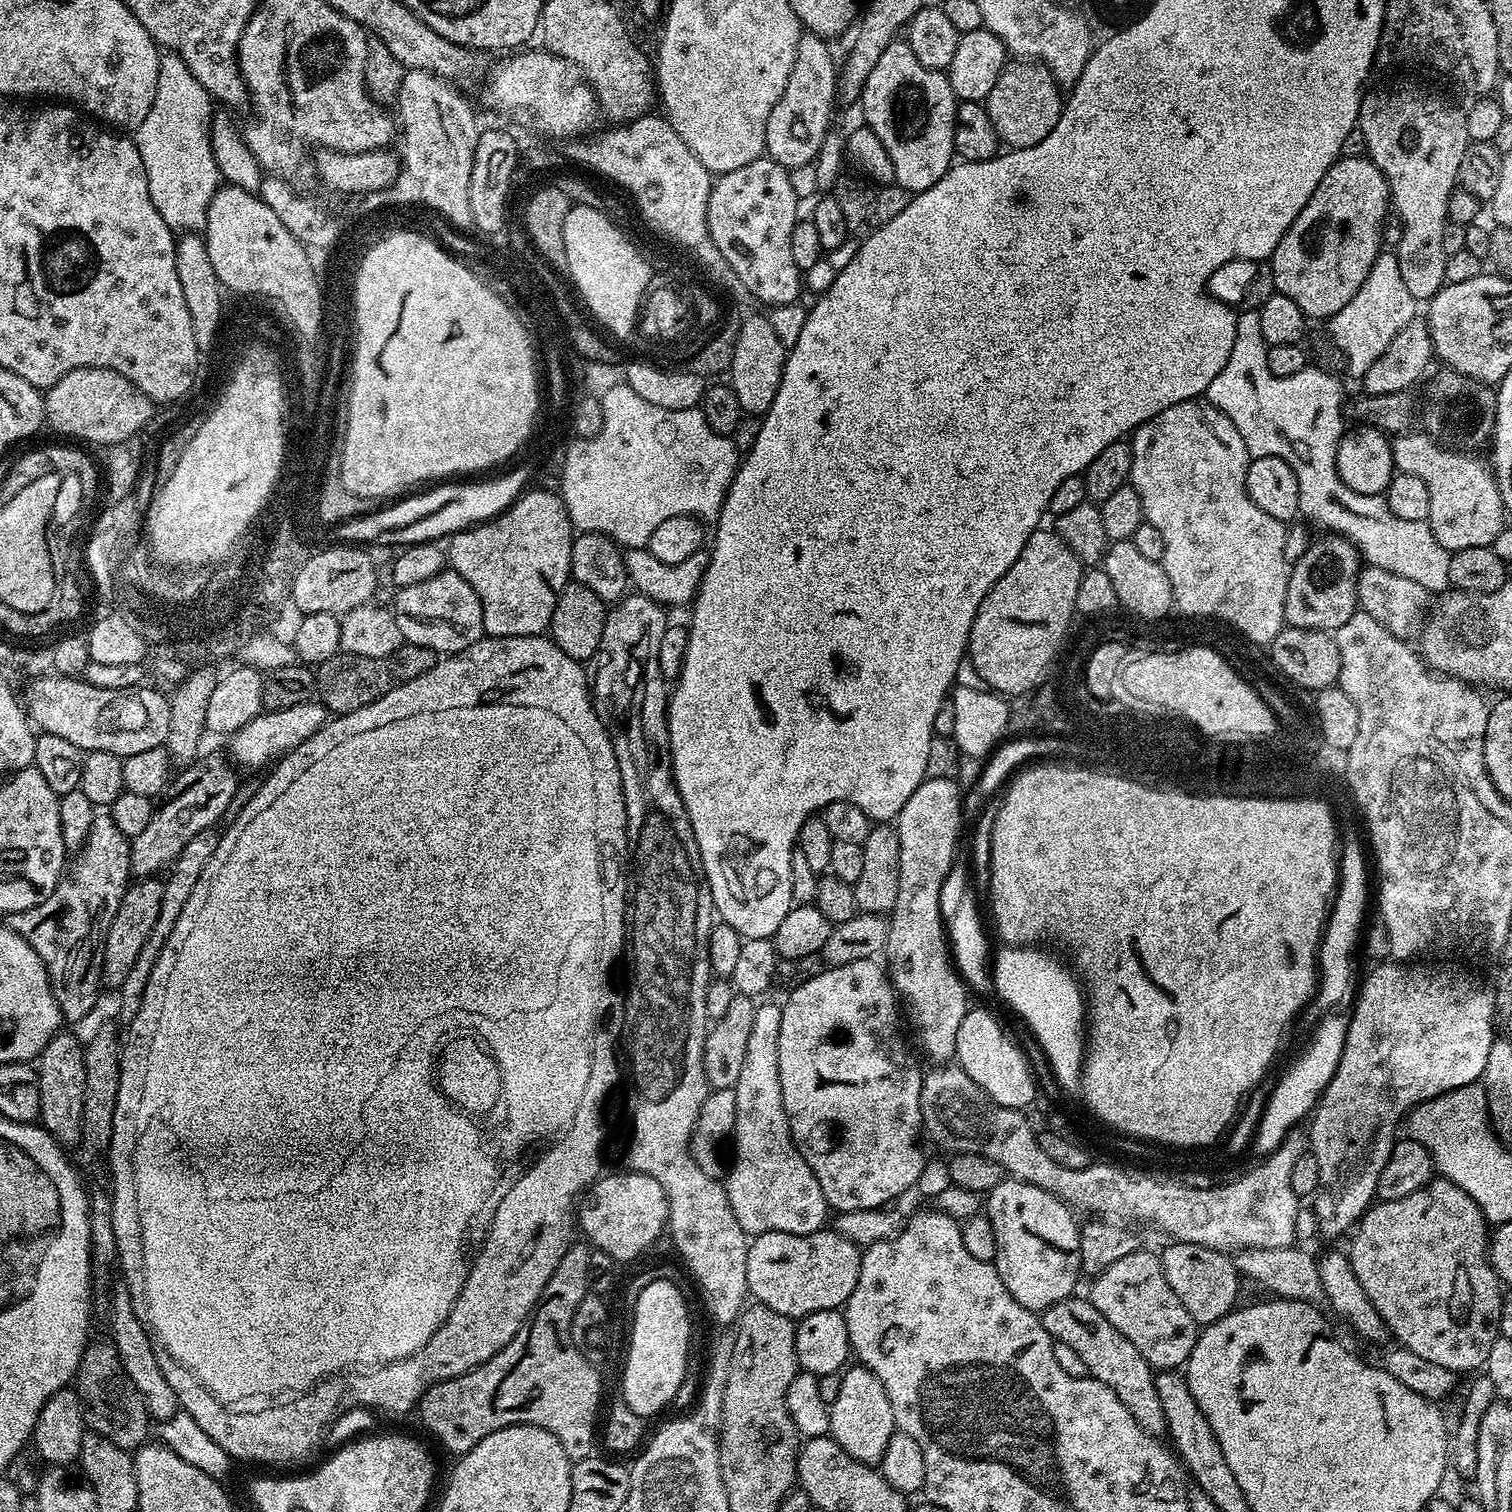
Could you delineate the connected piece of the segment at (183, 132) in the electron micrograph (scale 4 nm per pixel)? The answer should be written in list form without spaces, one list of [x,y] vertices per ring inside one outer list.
[[[175,54],[161,55],[154,106],[134,129],[134,139],[138,154],[142,154],[142,166],[146,166],[146,182],[158,214],[173,230],[184,234],[196,234],[203,229],[210,202],[222,186],[211,149],[212,107],[212,95],[190,74],[190,66]]]

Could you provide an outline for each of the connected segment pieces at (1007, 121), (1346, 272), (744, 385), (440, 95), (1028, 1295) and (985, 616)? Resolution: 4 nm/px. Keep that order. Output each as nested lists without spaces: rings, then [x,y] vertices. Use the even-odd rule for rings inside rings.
[[[1008,62],[1002,74],[998,74],[998,82],[994,82],[994,90],[990,90],[983,106],[990,114],[990,122],[994,122],[994,130],[1009,149],[1029,148],[1054,130],[1062,107],[1062,88],[1044,64]]]
[[[1341,156],[1326,170],[1326,178],[1318,182],[1318,190],[1310,194],[1310,202],[1302,206],[1302,214],[1294,218],[1290,230],[1278,242],[1278,246],[1272,251],[1270,257],[1270,267],[1274,286],[1277,293],[1290,302],[1294,302],[1304,311],[1305,317],[1321,322],[1327,321],[1354,294],[1358,294],[1358,286],[1366,282],[1366,274],[1370,274],[1370,266],[1380,255],[1382,245],[1380,245],[1380,231],[1384,228],[1384,215],[1390,212],[1390,193],[1388,183],[1378,170],[1374,161],[1363,156]]]
[[[767,315],[748,316],[738,330],[738,342],[734,346],[734,358],[730,369],[730,385],[737,395],[741,409],[748,414],[763,414],[770,410],[774,394],[778,394],[786,349],[778,338],[774,326],[770,326]]]
[[[407,69],[402,78],[402,86],[398,90],[394,107],[400,111],[398,116],[398,132],[404,135],[404,156],[402,152],[402,168],[410,179],[416,183],[416,192],[420,200],[428,208],[433,208],[437,217],[443,218],[457,230],[473,227],[470,214],[470,170],[474,170],[474,150],[478,146],[478,138],[482,124],[476,121],[476,112],[468,105],[468,100],[460,96],[459,87],[443,80],[426,70]]]
[[[1005,1178],[994,1186],[986,1196],[986,1214],[994,1226],[994,1234],[998,1237],[998,1254],[994,1261],[998,1274],[1014,1294],[1014,1298],[1031,1312],[1043,1313],[1044,1309],[1054,1306],[1054,1302],[1062,1302],[1073,1295],[1076,1279],[1081,1279],[1080,1270],[1080,1230],[1078,1220],[1072,1217],[1073,1209],[1054,1194],[1042,1190],[1025,1180]]]
[[[1037,530],[1032,537],[1022,546],[1022,554],[994,582],[994,586],[982,598],[978,606],[978,614],[970,626],[968,635],[967,659],[972,660],[972,668],[976,671],[976,676],[981,685],[987,686],[997,694],[1013,698],[1028,690],[1028,686],[1040,676],[1048,656],[1052,655],[1053,648],[1060,638],[1060,633],[1064,631],[1064,625],[1068,621],[1069,609],[1075,606],[1076,594],[1080,580],[1085,574],[1079,558],[1066,546],[1066,542],[1061,536],[1057,536],[1055,531]]]

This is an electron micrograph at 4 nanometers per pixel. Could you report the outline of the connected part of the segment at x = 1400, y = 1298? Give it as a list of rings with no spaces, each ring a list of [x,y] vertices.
[[[1434,1178],[1426,1186],[1422,1186],[1422,1190],[1414,1190],[1414,1194],[1406,1194],[1406,1198],[1380,1200],[1373,1203],[1368,1211],[1360,1217],[1360,1222],[1356,1225],[1350,1238],[1352,1238],[1352,1248],[1349,1247],[1347,1253],[1354,1266],[1354,1274],[1357,1276],[1358,1282],[1362,1282],[1362,1290],[1366,1290],[1366,1298],[1370,1298],[1370,1302],[1374,1302],[1374,1310],[1378,1310],[1378,1314],[1382,1314],[1394,1340],[1396,1336],[1395,1343],[1399,1347],[1426,1358],[1426,1362],[1434,1362],[1437,1366],[1446,1366],[1446,1370],[1457,1374],[1463,1374],[1463,1372],[1472,1374],[1485,1367],[1487,1355],[1490,1353],[1494,1339],[1494,1325],[1500,1315],[1502,1285],[1496,1277],[1492,1263],[1488,1261],[1490,1225],[1485,1220],[1478,1202],[1474,1202],[1474,1198],[1470,1198],[1470,1194],[1466,1194],[1466,1190],[1454,1186],[1454,1182],[1449,1180]]]

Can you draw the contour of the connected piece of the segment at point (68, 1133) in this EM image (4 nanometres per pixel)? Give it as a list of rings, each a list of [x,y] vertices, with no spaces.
[[[59,1032],[47,1043],[36,1060],[41,1127],[66,1148],[79,1145],[82,1098],[85,1086],[83,1045],[70,1032]]]

